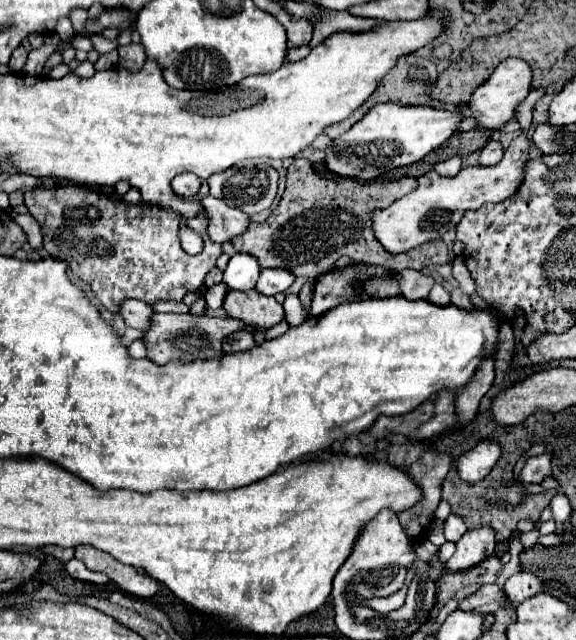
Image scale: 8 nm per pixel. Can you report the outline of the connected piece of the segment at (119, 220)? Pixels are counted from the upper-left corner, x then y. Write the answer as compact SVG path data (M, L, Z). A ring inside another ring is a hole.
M59 185L57 189L39 187L25 193L25 205L43 223L45 251L55 259L67 261L75 277L87 283L99 303L111 313L117 313L123 299L139 299L145 303L159 299L181 301L187 291L203 287L205 275L221 255L221 245L213 243L205 233L207 213L187 223L189 229L203 237L201 253L189 255L179 239L181 217L159 205L127 205L77 185Z

